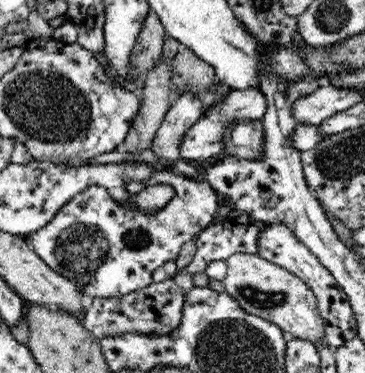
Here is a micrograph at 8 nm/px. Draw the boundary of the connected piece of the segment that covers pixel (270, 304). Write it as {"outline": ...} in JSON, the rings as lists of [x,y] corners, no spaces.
{"outline":[[[233,254],[226,261],[226,266],[228,272],[223,280],[226,293],[241,306],[241,309],[280,326],[290,338],[303,338],[314,345],[328,344],[323,319],[317,307],[317,297],[308,284],[258,254]]]}

